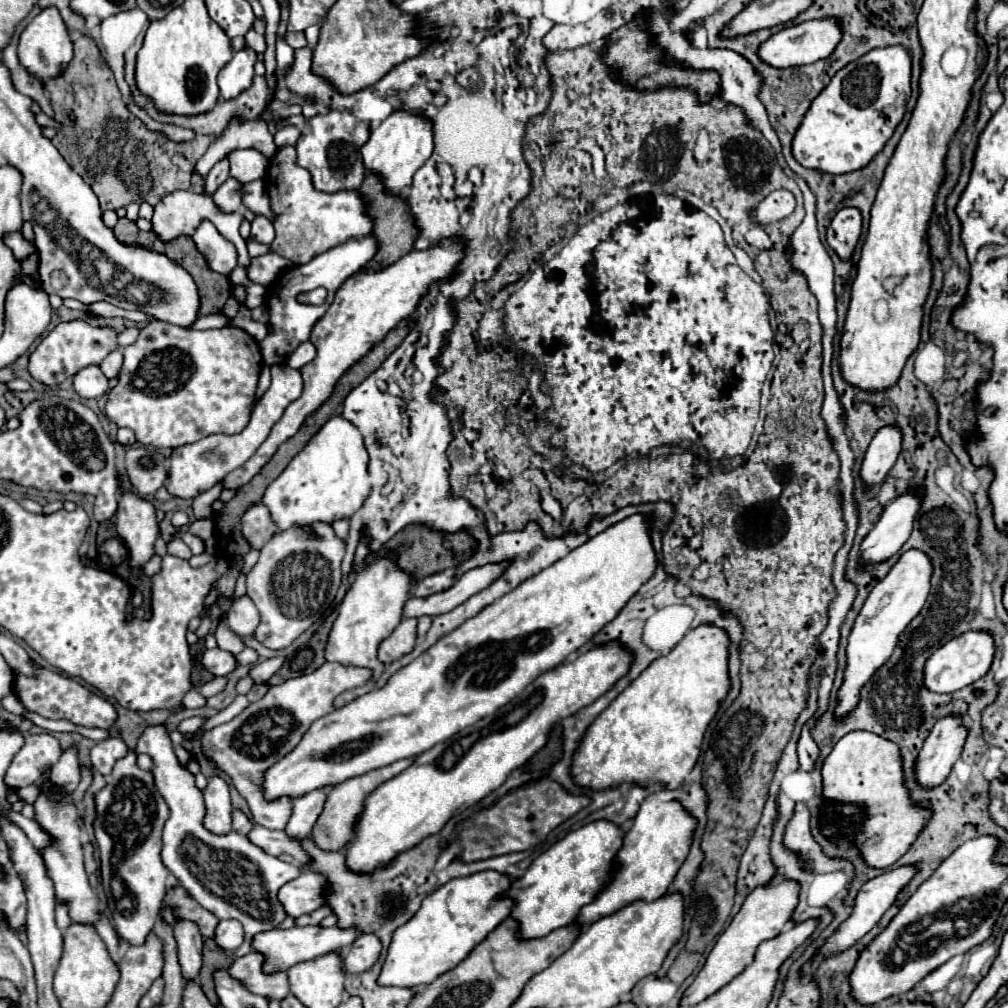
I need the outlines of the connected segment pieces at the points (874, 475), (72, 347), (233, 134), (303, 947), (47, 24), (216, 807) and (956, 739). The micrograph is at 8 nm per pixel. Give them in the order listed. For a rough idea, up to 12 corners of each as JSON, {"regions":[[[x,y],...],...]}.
{"regions":[[[879,429],[861,465],[865,491],[879,487],[899,455],[899,429]],[[63,321],[29,355],[55,387],[119,349],[113,327]],[[233,119],[195,165],[205,177],[235,149],[277,153],[263,119]],[[269,929],[251,939],[271,975],[343,949],[357,929]],[[57,9],[21,33],[19,61],[39,81],[61,77],[73,43]],[[217,775],[203,793],[203,827],[227,835],[231,801],[227,783]],[[963,717],[935,723],[915,761],[933,789],[951,773],[967,737]]]}

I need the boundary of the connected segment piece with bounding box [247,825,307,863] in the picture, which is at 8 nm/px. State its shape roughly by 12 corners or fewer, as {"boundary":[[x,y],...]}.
{"boundary":[[253,825],[247,839],[269,855],[307,861],[301,843],[283,831]]}

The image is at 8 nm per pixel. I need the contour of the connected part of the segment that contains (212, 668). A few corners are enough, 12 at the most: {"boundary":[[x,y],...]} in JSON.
{"boundary":[[221,649],[201,655],[201,665],[213,675],[231,673],[235,657]]}

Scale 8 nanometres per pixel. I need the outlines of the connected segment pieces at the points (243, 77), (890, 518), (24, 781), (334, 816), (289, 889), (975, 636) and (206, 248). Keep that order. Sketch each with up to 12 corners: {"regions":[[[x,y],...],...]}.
{"regions":[[[235,51],[219,73],[221,99],[235,99],[253,83],[257,55]],[[923,489],[893,499],[863,539],[859,565],[895,555]],[[25,735],[5,785],[33,785],[61,757],[51,735]],[[411,761],[353,777],[327,793],[311,839],[339,851],[353,837],[365,797]],[[303,871],[277,891],[287,917],[325,901],[325,877]],[[967,631],[939,647],[923,667],[933,693],[981,679],[993,637]],[[203,221],[191,239],[211,271],[229,277],[235,245]]]}

